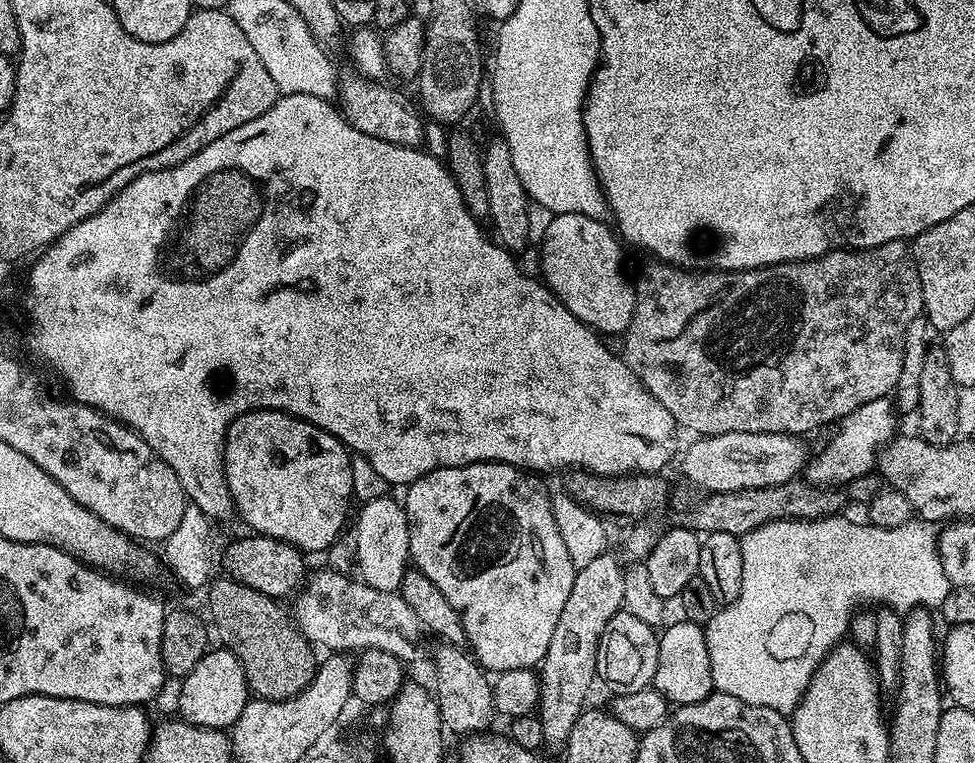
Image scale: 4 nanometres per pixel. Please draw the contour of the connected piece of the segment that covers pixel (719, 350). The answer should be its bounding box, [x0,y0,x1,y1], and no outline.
[622,242,924,437]

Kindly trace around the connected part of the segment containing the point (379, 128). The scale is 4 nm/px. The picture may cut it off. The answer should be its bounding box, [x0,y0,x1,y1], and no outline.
[338,78,425,148]

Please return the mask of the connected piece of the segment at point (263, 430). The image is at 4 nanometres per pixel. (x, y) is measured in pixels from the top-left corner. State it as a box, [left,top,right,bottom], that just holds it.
[224,408,356,554]

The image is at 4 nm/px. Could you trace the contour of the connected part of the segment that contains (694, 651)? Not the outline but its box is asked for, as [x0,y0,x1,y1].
[651,618,713,705]

